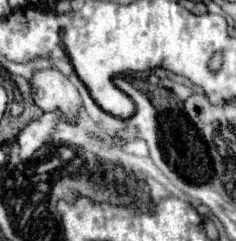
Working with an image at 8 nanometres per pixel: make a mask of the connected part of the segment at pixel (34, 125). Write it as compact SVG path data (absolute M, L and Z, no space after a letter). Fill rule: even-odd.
M48 112L42 114L38 120L30 122L18 136L16 142L20 146L20 154L22 158L30 158L34 154L34 150L38 150L42 144L50 142L50 136L54 134L54 126L60 122L60 116L56 116L56 112Z

